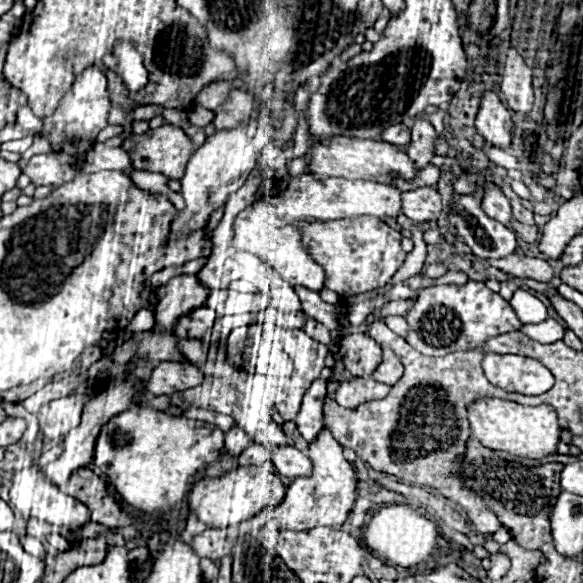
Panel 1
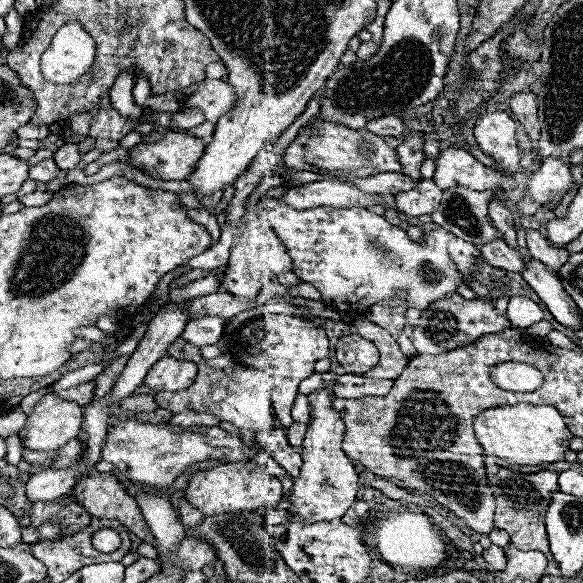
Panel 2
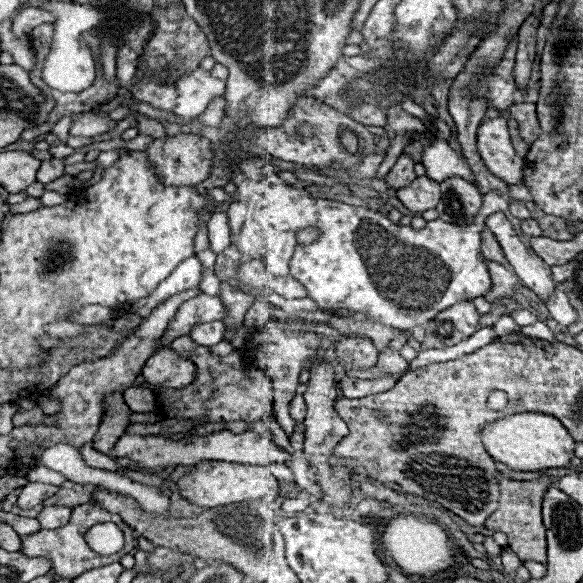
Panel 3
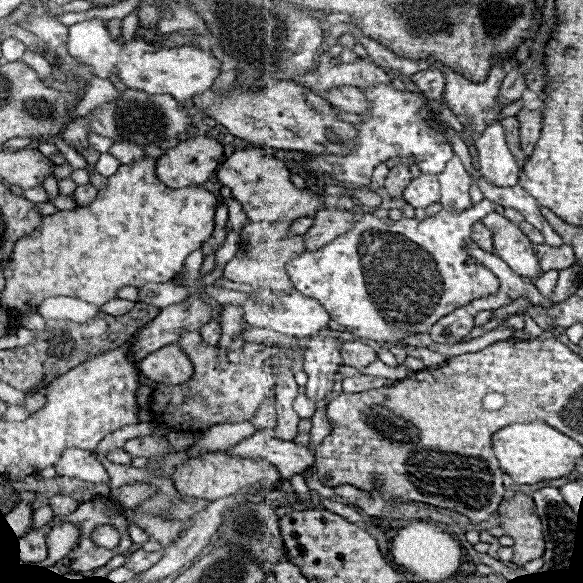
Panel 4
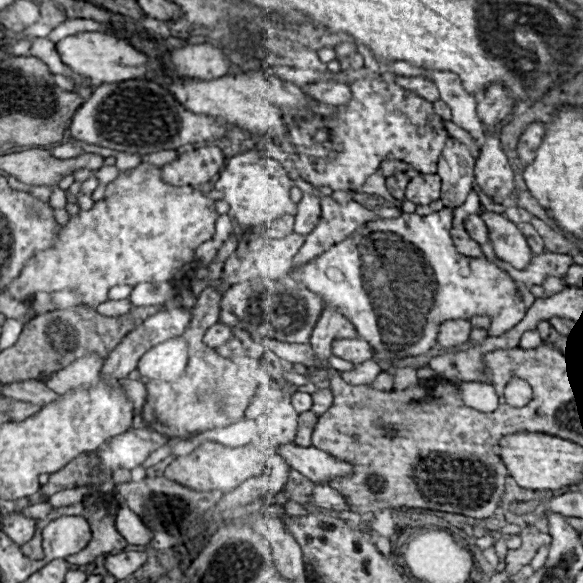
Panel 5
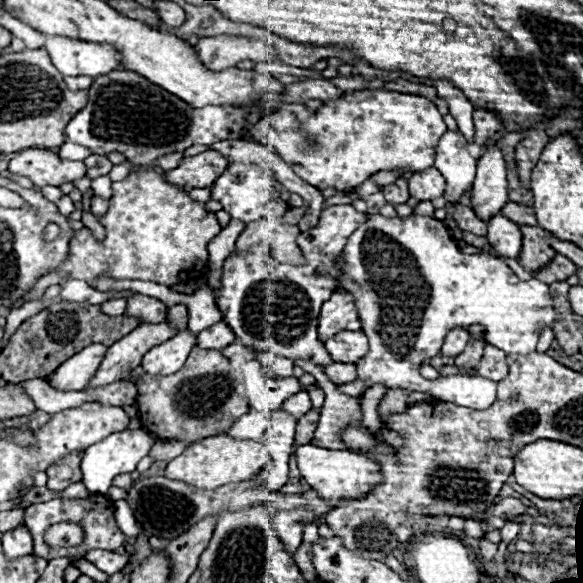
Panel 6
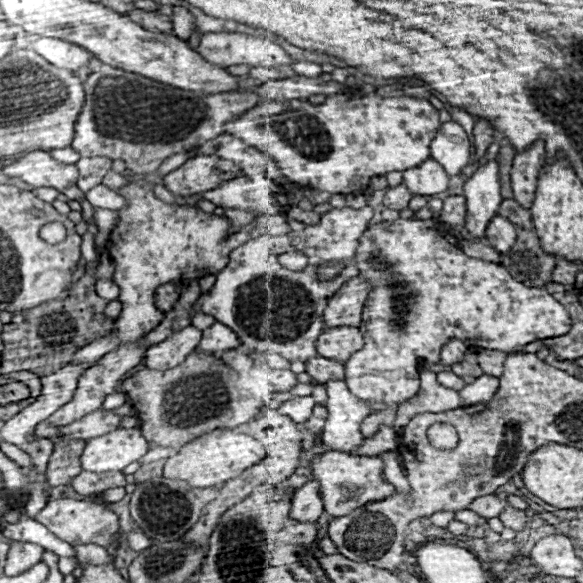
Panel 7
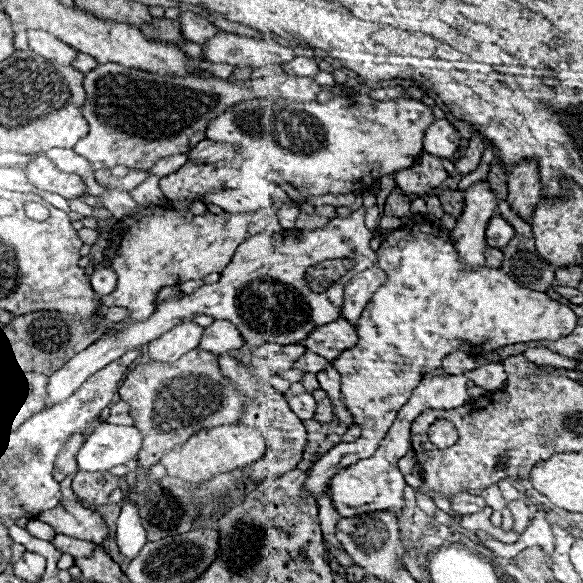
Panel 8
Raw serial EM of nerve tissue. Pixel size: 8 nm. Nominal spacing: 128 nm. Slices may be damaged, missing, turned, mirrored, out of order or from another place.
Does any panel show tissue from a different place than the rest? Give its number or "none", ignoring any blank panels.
none

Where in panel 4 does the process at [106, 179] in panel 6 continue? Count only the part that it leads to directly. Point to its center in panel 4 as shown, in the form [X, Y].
[108, 165]

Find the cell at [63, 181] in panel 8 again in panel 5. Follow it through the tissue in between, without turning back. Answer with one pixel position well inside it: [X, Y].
[34, 168]

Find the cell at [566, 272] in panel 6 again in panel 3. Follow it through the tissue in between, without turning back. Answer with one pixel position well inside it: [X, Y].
[552, 252]

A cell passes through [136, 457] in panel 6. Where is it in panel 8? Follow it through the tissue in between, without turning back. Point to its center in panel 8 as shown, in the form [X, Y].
[115, 445]

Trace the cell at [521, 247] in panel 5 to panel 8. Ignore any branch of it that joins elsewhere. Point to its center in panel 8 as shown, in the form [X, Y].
[499, 234]

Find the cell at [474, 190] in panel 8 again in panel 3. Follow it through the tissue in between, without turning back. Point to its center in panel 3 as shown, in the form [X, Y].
[496, 147]

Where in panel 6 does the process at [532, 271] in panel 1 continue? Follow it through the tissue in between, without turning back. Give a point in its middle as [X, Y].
[466, 218]

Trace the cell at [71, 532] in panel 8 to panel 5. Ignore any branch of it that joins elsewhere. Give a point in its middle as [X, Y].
[100, 510]

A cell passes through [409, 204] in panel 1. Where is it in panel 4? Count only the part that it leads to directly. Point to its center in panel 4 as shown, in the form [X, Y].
[424, 191]

